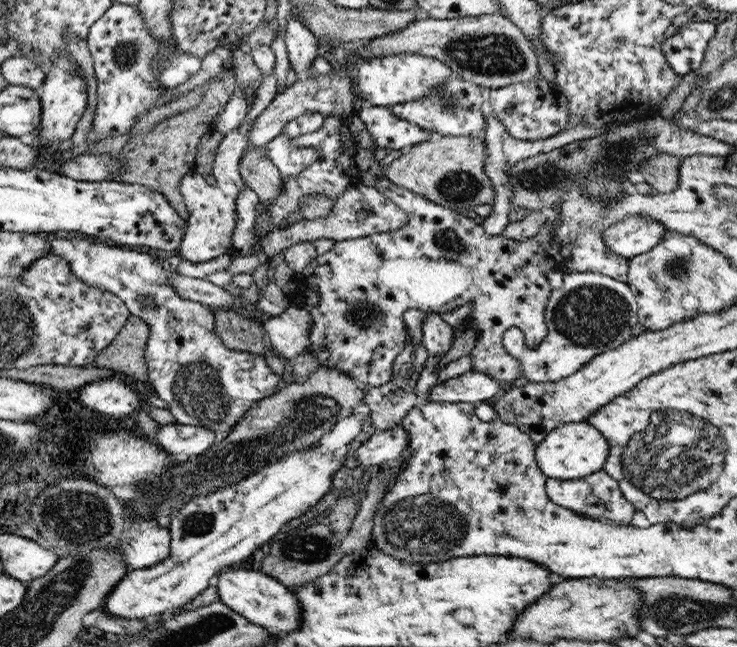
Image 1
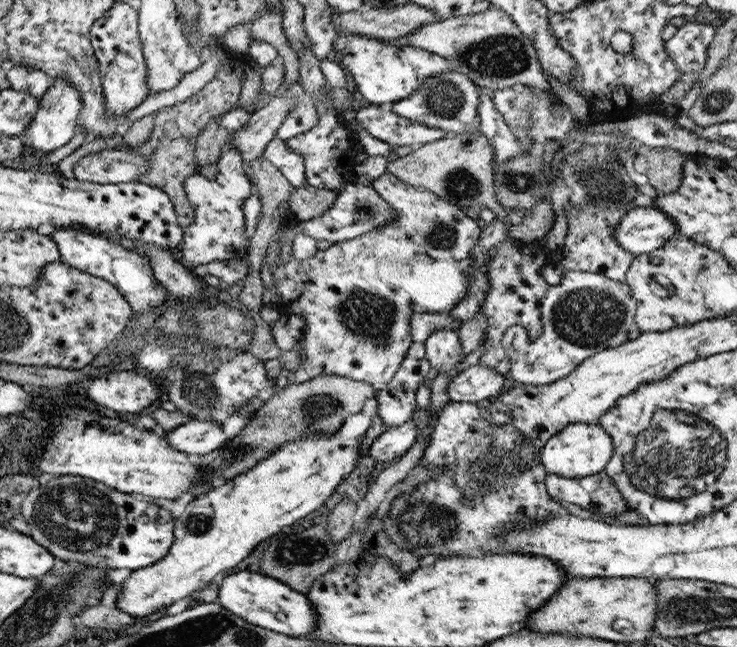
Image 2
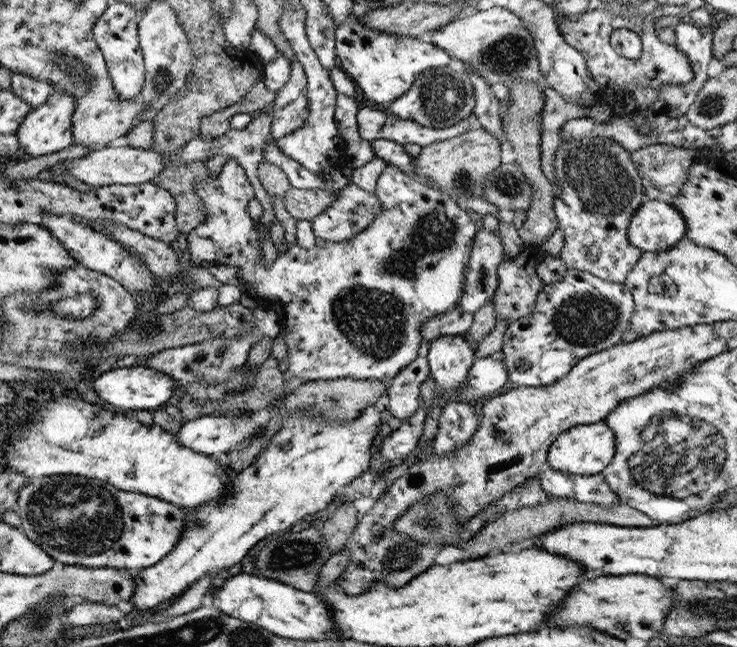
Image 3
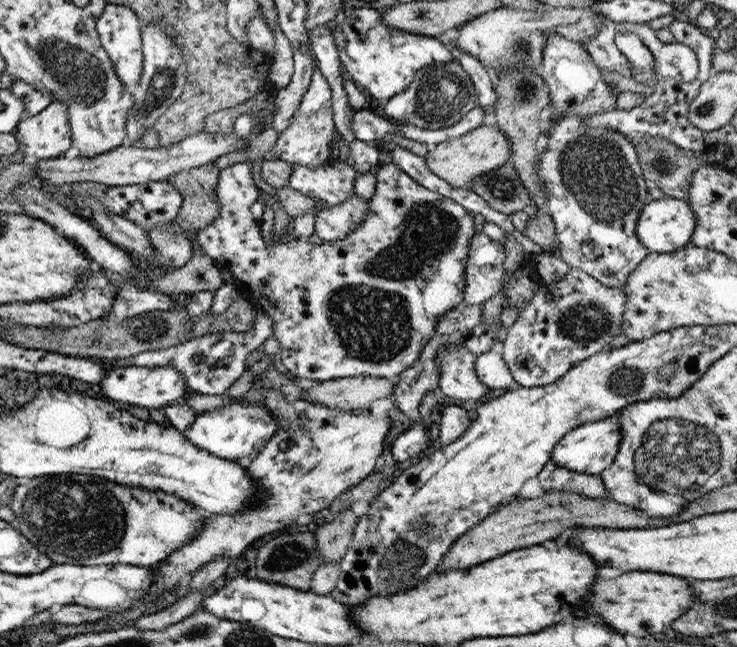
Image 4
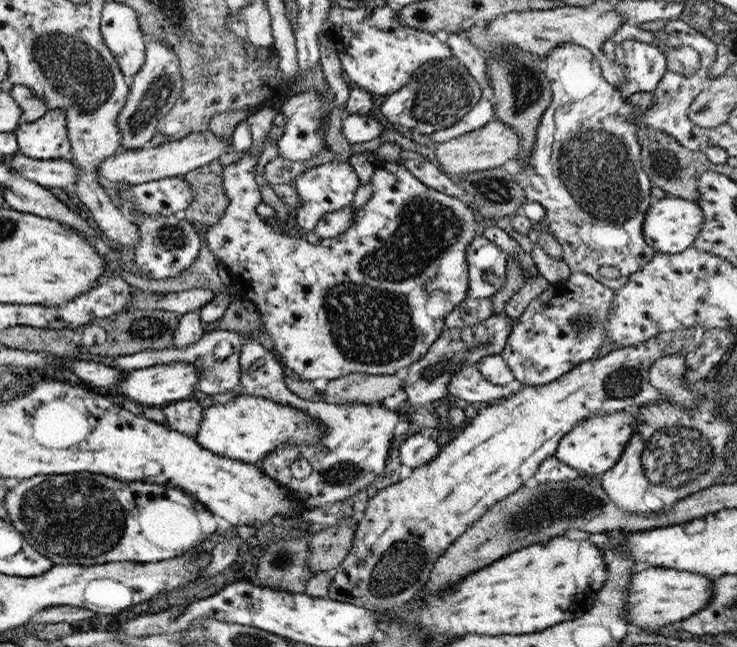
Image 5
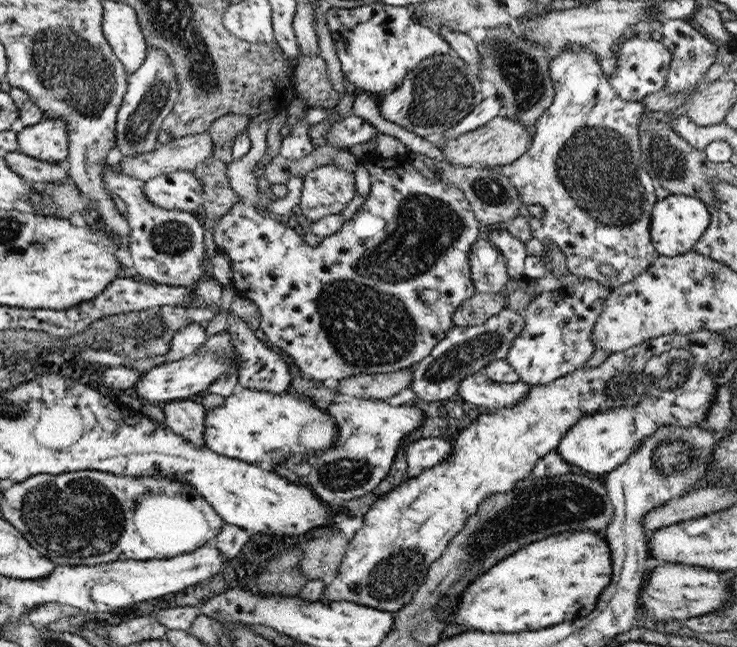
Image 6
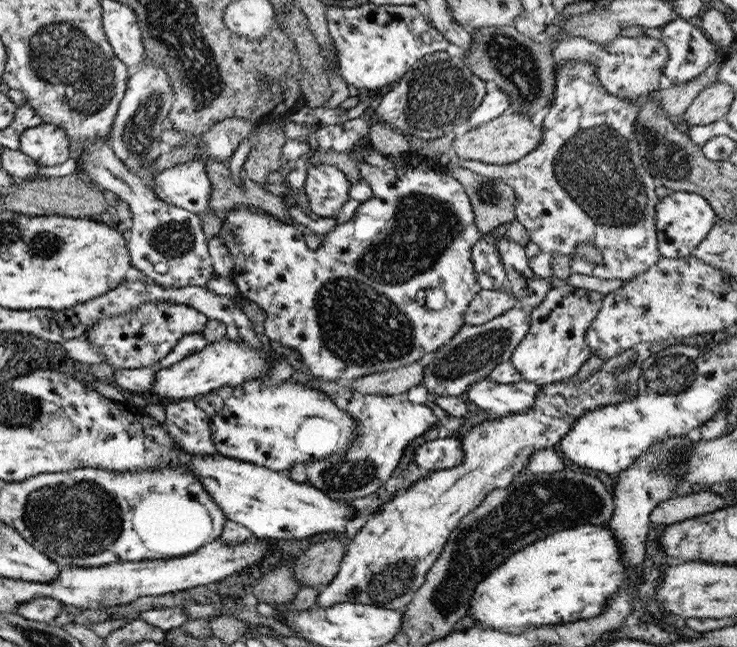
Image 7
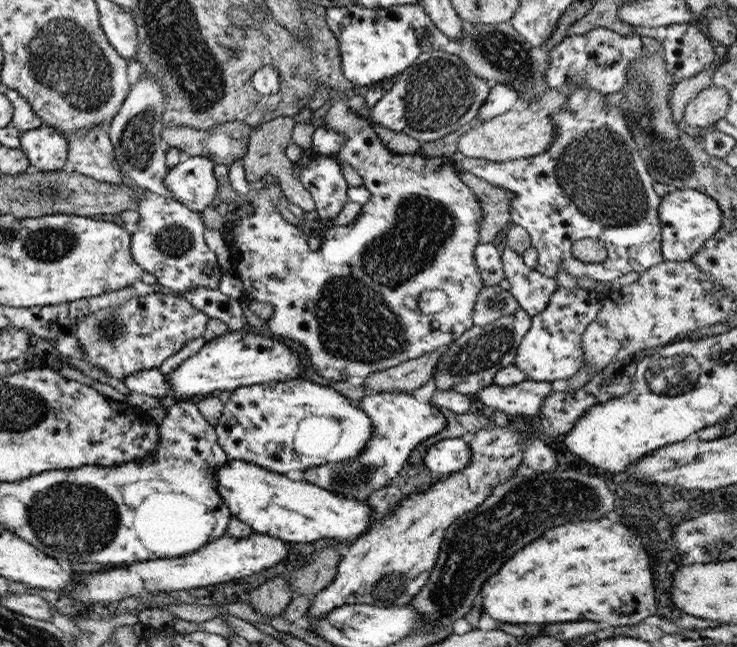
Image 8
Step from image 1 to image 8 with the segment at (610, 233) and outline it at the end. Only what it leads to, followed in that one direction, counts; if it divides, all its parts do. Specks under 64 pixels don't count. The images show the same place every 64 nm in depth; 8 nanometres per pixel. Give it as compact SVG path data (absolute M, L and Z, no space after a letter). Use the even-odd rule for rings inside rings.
M691 188L670 190L660 198L657 215L661 223L660 251L664 260L679 262L690 258L717 232L721 226L721 211L719 206L704 193Z

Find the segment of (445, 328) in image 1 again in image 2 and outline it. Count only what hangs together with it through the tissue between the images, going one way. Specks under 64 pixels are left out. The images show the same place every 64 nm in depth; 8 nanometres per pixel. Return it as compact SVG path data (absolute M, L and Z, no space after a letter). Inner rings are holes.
M440 328L423 342L423 348L425 360L431 368L437 370L437 374L449 378L459 373L459 364L466 354L461 349L457 333Z

